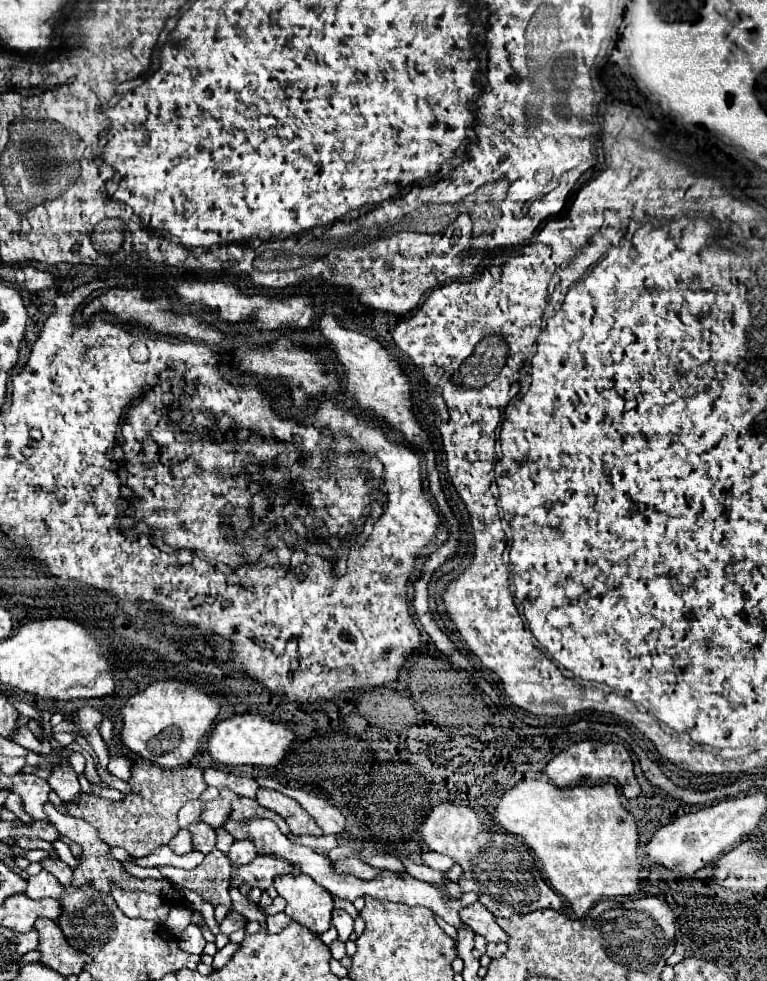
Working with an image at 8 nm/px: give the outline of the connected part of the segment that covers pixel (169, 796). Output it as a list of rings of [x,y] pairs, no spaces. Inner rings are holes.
[[[146,762],[132,764],[130,784],[134,792],[126,794],[122,802],[112,802],[94,794],[80,794],[80,802],[70,802],[68,812],[70,816],[82,818],[88,824],[92,824],[106,844],[120,846],[134,858],[148,856],[154,848],[168,844],[178,832],[178,822],[176,822],[178,810],[188,800],[200,798],[200,794],[206,788],[200,768],[188,766],[188,768],[166,770]]]

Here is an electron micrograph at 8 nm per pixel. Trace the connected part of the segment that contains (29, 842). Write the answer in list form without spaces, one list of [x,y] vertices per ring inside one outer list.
[[[16,838],[16,846],[24,848],[24,850],[30,850],[30,848],[44,848],[44,850],[48,850],[48,852],[54,854],[52,844],[42,842],[42,840],[34,840],[34,838]]]

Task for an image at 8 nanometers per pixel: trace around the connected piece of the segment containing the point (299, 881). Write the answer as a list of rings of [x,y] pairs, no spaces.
[[[280,875],[274,880],[274,886],[278,894],[288,902],[284,912],[292,920],[304,924],[314,934],[322,934],[330,928],[332,896],[310,876]]]

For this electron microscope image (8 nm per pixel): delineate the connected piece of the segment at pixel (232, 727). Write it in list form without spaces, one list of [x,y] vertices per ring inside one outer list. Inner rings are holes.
[[[240,714],[228,720],[222,720],[220,724],[214,726],[212,734],[208,736],[206,752],[212,756],[216,764],[224,764],[224,766],[244,766],[244,764],[276,766],[286,754],[292,740],[294,740],[294,732],[288,726],[280,722],[270,722],[264,716]]]

